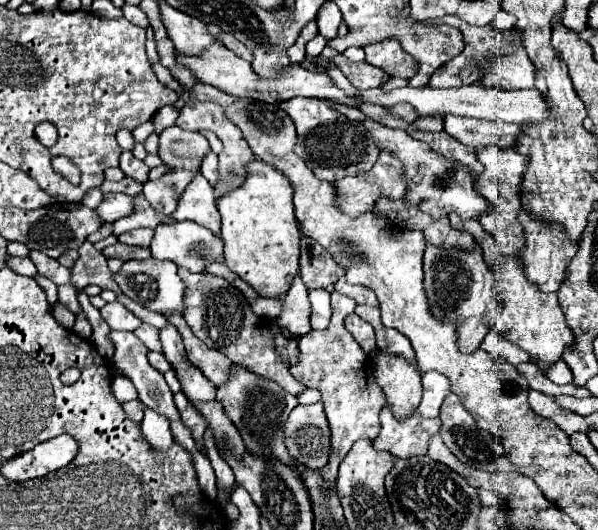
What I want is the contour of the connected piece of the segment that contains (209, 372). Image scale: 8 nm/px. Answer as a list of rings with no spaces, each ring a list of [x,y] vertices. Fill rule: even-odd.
[[[168,311],[164,313],[164,317],[168,319],[170,325],[174,325],[178,331],[184,331],[184,347],[188,353],[188,359],[192,361],[192,365],[196,365],[204,377],[214,383],[216,387],[220,387],[226,379],[228,379],[228,367],[230,367],[230,359],[226,355],[222,355],[220,351],[214,351],[210,347],[206,347],[186,325],[186,321],[182,319],[182,315],[178,315],[176,311]]]

